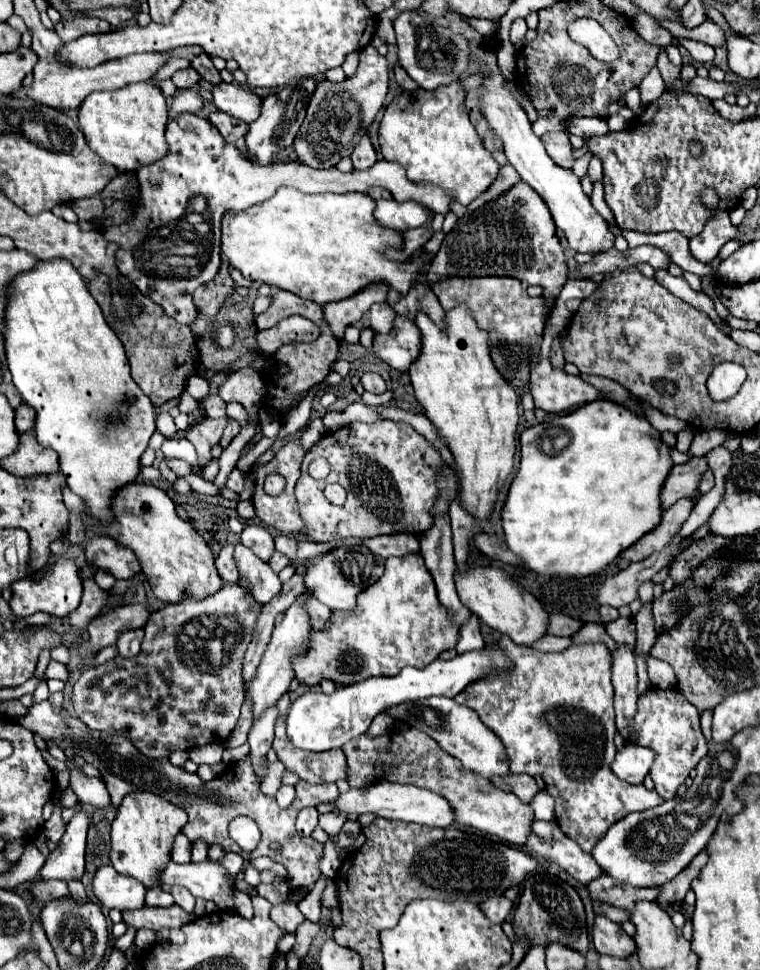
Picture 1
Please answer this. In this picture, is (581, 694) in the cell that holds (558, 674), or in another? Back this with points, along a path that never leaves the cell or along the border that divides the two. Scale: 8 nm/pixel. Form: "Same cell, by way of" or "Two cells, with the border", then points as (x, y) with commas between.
Same cell, by way of (567, 689)

